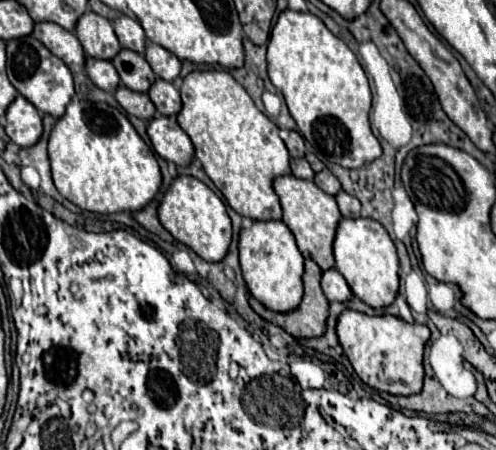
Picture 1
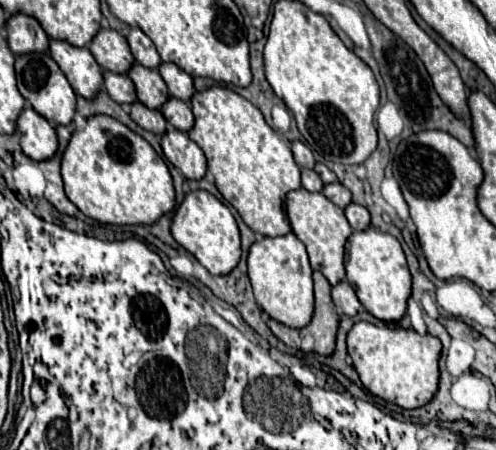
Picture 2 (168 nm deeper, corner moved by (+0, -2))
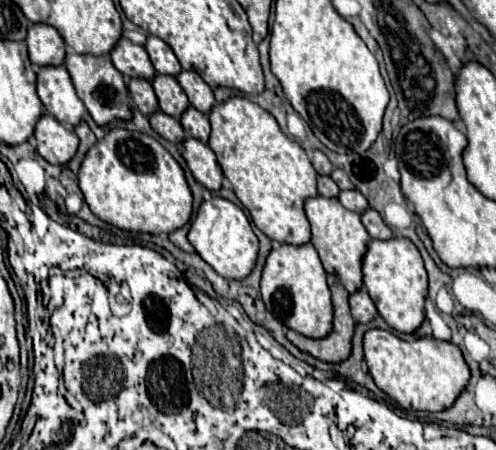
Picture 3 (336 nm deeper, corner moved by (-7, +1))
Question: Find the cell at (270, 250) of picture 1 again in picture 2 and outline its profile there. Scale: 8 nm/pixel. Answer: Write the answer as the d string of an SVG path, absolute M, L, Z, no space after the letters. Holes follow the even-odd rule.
M293 235L261 237L257 239L247 255L247 273L253 285L259 307L275 321L289 327L305 327L313 315L313 279L311 265L307 261L305 245Z

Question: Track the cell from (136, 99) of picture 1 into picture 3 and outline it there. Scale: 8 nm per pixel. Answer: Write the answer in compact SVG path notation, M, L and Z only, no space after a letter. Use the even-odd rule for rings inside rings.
M156 112L156 114L152 114L148 120L150 120L152 128L154 128L162 138L166 138L168 142L174 142L174 144L184 142L184 128L180 126L180 122L178 122L176 118L172 118L172 116L164 114L164 112Z

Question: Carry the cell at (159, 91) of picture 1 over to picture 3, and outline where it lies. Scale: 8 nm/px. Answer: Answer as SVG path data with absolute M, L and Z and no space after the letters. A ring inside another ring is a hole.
M188 108L182 118L180 118L180 124L184 126L186 134L190 134L192 138L198 138L202 142L208 142L210 138L210 122L208 122L208 116L198 112L196 108Z

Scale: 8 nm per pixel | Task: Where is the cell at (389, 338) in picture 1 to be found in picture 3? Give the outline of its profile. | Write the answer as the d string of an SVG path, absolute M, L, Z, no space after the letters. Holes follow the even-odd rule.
M372 328L364 336L364 360L376 386L406 410L442 412L458 400L470 380L470 368L460 348L430 336L406 342L388 330Z

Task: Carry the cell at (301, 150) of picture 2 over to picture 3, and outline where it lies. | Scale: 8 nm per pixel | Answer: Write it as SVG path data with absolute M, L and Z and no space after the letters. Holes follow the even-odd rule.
M316 150L314 154L312 154L312 166L316 168L316 172L318 174L330 174L332 172L332 164L330 164L330 160L320 152L320 150Z

